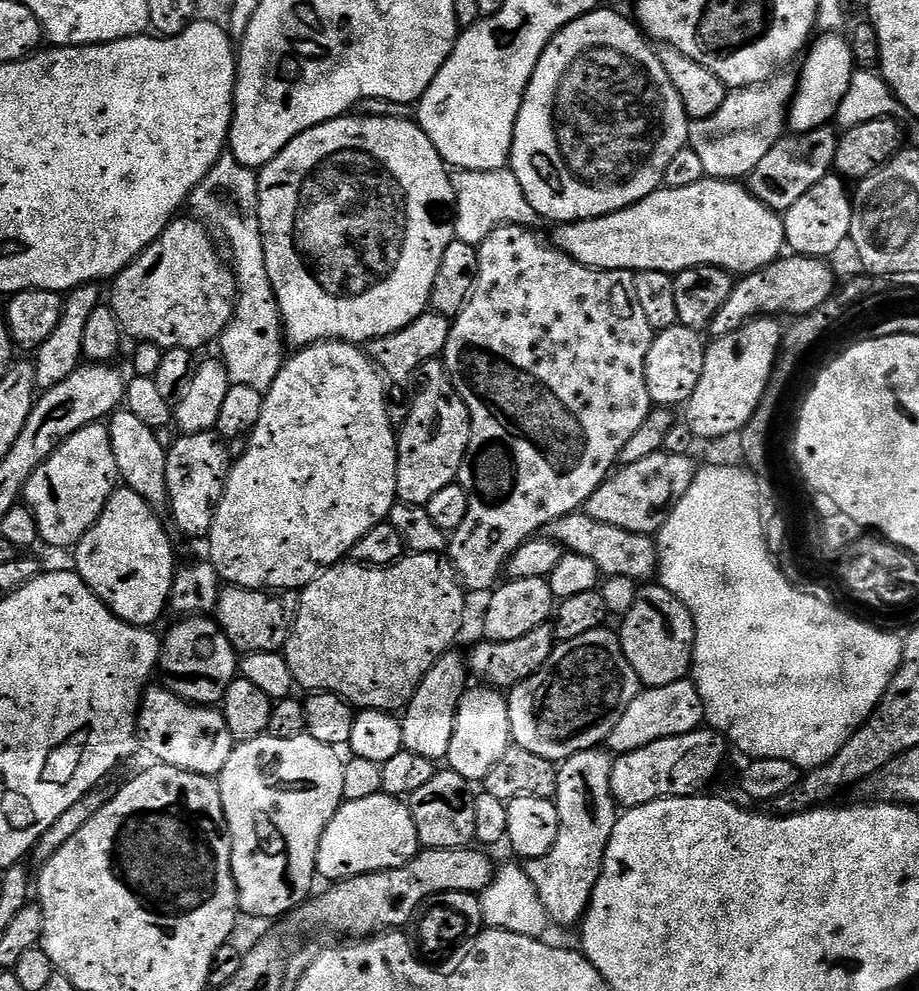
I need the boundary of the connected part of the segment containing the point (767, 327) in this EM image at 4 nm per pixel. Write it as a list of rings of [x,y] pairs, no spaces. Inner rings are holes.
[[[776,318],[749,320],[734,330],[734,334],[715,337],[705,347],[702,378],[698,378],[694,394],[690,394],[682,408],[682,423],[697,441],[735,437],[754,418],[754,410],[758,410],[764,391],[774,380],[772,371],[780,348],[780,324]]]

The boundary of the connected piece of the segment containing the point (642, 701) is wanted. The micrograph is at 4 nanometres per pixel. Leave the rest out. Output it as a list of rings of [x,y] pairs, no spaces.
[[[685,678],[670,686],[644,688],[634,698],[634,702],[626,706],[622,718],[618,718],[618,722],[612,727],[612,732],[606,741],[606,748],[612,754],[642,750],[642,746],[650,746],[650,742],[695,732],[704,723],[702,698],[691,679]]]

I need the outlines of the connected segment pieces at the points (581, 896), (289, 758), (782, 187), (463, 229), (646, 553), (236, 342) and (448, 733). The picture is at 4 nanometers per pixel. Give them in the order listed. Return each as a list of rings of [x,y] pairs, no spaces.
[[[599,747],[587,748],[563,761],[556,773],[556,809],[558,810],[558,836],[554,838],[554,846],[542,858],[527,861],[526,871],[533,882],[535,890],[541,898],[549,921],[560,928],[575,929],[583,921],[588,903],[592,900],[592,892],[600,877],[604,865],[606,846],[614,834],[614,826],[618,819],[618,805],[612,797],[610,774],[613,757]]]
[[[307,734],[291,736],[290,738],[278,738],[277,736],[263,735],[255,736],[252,740],[239,741],[233,747],[230,758],[226,758],[226,766],[222,766],[218,777],[220,786],[220,797],[224,807],[224,817],[228,823],[228,835],[232,837],[232,873],[240,899],[240,912],[243,915],[257,916],[260,920],[276,920],[279,916],[295,913],[296,909],[309,899],[313,891],[312,879],[317,879],[316,859],[318,858],[318,846],[322,842],[322,834],[326,826],[330,826],[330,818],[340,809],[345,798],[342,794],[342,770],[344,760],[339,756],[337,749],[330,744],[318,742],[314,737]]]
[[[832,126],[782,138],[770,150],[770,154],[766,154],[766,158],[762,158],[758,166],[754,166],[754,170],[746,178],[748,191],[767,208],[773,208],[781,214],[790,210],[790,206],[810,194],[810,190],[814,190],[814,186],[818,186],[818,182],[822,182],[833,171],[840,149],[840,138],[841,133]]]
[[[510,168],[498,171],[466,172],[455,171],[452,175],[452,185],[456,196],[456,239],[467,245],[479,247],[494,229],[504,224],[521,224],[524,227],[535,227],[540,217],[537,211],[527,202],[518,183],[518,178]]]
[[[587,511],[571,512],[550,522],[546,535],[549,540],[556,541],[561,549],[582,554],[582,558],[590,558],[590,562],[598,566],[601,577],[617,576],[637,582],[648,582],[657,575],[660,559],[656,540],[651,535],[634,534],[630,530],[618,530],[618,526],[606,526],[606,522],[590,518]]]
[[[263,255],[242,257],[234,264],[234,272],[238,277],[238,295],[231,321],[218,341],[221,352],[219,355],[227,366],[231,385],[251,386],[264,393],[281,372],[284,361],[283,321],[280,318],[280,308],[277,306]]]
[[[449,650],[430,666],[430,670],[416,687],[415,694],[408,699],[403,709],[404,716],[400,720],[402,726],[402,742],[405,752],[422,754],[422,758],[433,762],[445,759],[450,750],[450,738],[454,734],[454,718],[456,707],[464,697],[466,685],[470,680],[470,672],[466,667],[465,657],[459,656],[456,650]]]

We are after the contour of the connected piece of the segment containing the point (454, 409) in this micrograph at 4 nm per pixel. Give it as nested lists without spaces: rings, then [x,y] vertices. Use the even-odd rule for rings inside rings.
[[[443,359],[428,360],[418,369],[420,389],[412,400],[412,409],[408,412],[408,421],[404,429],[399,429],[396,442],[396,499],[401,504],[418,504],[427,506],[430,498],[438,494],[438,490],[457,483],[462,466],[462,458],[468,449],[472,423],[470,414],[462,402],[462,398],[454,390],[452,379],[444,368]]]

